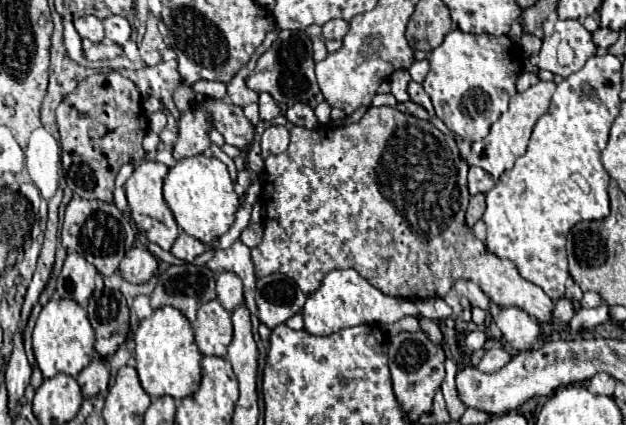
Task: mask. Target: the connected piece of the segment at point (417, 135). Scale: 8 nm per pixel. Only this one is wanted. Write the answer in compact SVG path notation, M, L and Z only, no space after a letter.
M379 106L379 108L369 108L365 112L365 116L359 122L353 122L349 126L327 126L327 128L301 128L301 126L293 126L291 128L291 142L289 148L283 154L277 156L269 156L265 160L265 180L263 180L263 192L267 192L267 196L271 198L273 206L275 206L275 214L273 218L265 220L265 236L261 240L259 246L255 246L251 250L253 262L255 262L255 276L263 278L275 272L281 272L289 278L293 278L297 282L297 286L305 292L311 294L319 288L323 276L335 268L353 268L357 270L369 284L373 284L375 288L379 288L381 292L389 294L389 296L397 296L397 298L409 298L409 300L427 300L427 298L443 298L451 286L455 284L455 280L463 278L463 280L471 280L475 282L485 296L499 308L521 308L525 314L529 314L531 318L535 318L541 324L547 324L553 320L553 300L535 284L527 282L525 278L519 276L517 268L513 266L513 262L509 260L501 260L495 254L491 254L487 250L487 246L477 240L471 232L471 228L465 224L465 210L467 210L467 202L469 202L469 190L467 190L467 162L461 158L457 144L453 140L453 136L445 136L443 132L439 132L429 120L419 120L413 118L409 114L403 114L391 106Z

